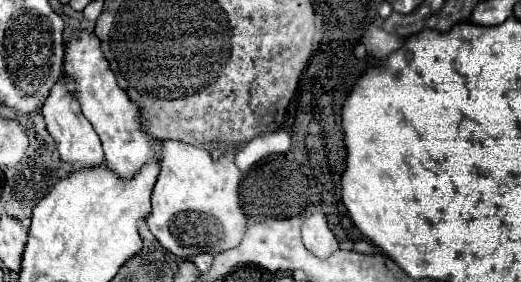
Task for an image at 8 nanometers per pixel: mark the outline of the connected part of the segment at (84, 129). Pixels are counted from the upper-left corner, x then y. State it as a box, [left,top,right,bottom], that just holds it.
[41,75,105,167]

